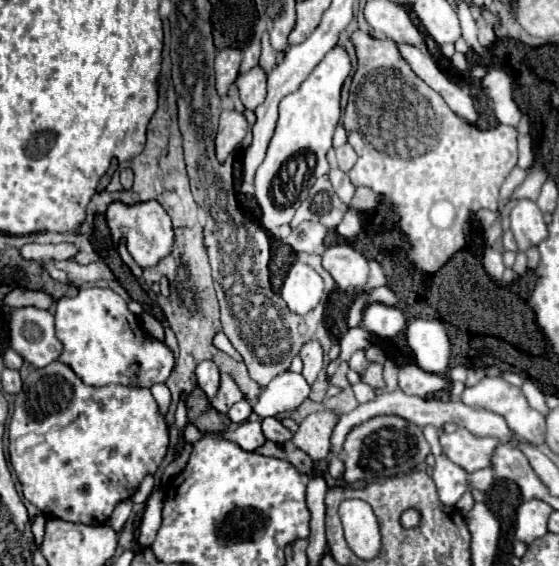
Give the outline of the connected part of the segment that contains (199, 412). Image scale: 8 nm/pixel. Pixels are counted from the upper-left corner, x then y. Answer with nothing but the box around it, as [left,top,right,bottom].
[186,386,230,432]

